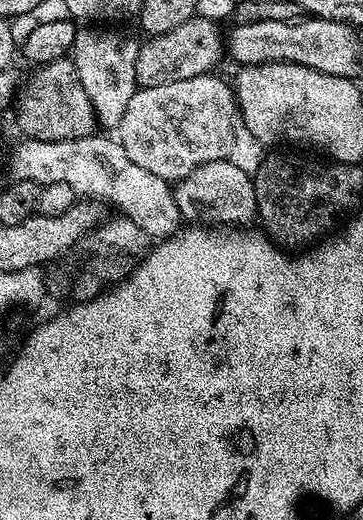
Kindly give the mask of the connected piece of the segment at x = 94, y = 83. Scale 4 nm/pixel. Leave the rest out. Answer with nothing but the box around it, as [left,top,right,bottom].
[74,24,140,128]

